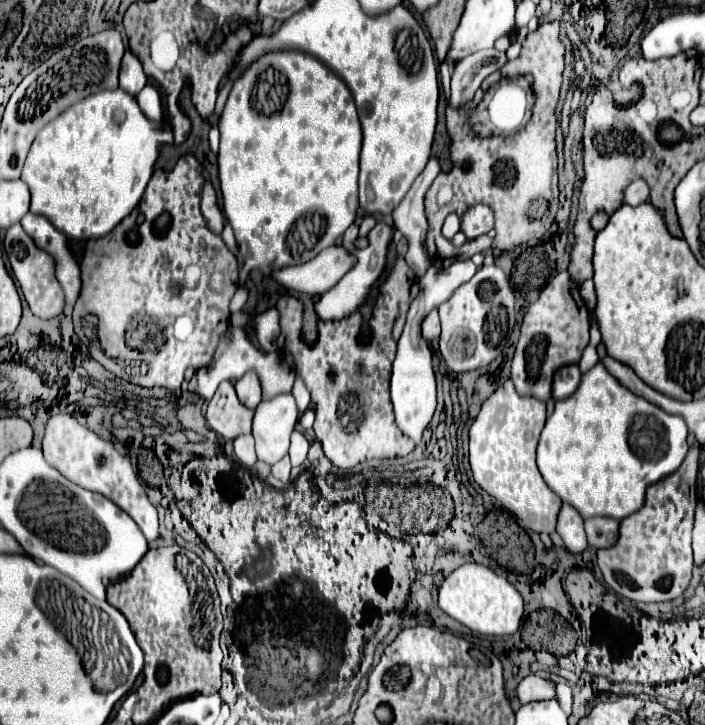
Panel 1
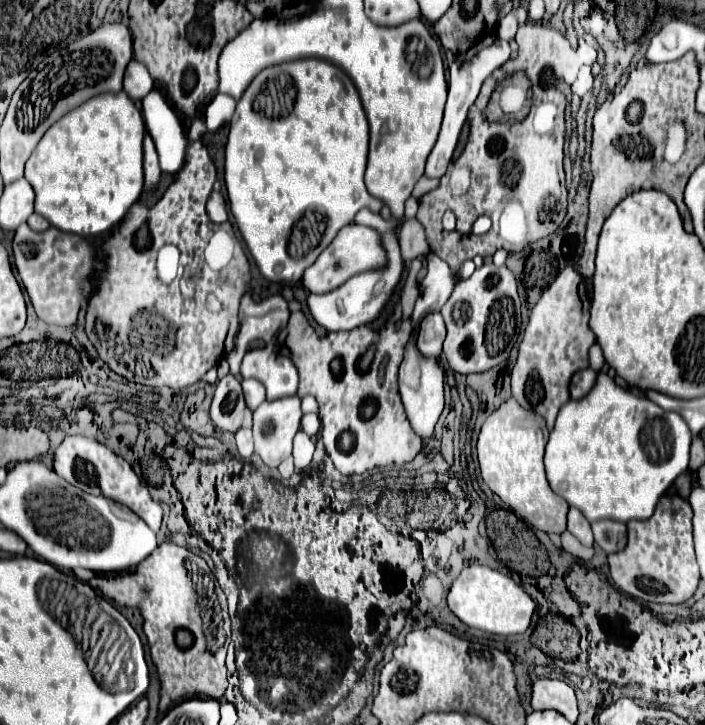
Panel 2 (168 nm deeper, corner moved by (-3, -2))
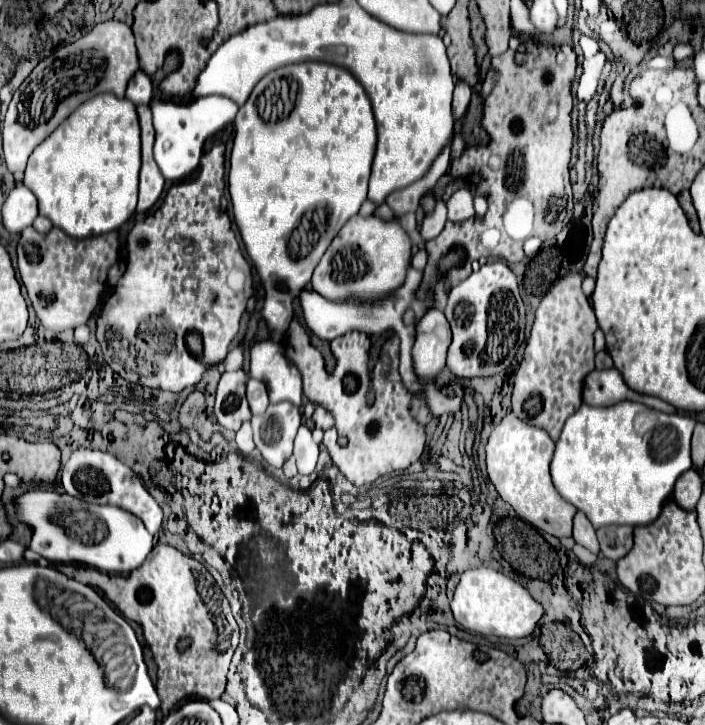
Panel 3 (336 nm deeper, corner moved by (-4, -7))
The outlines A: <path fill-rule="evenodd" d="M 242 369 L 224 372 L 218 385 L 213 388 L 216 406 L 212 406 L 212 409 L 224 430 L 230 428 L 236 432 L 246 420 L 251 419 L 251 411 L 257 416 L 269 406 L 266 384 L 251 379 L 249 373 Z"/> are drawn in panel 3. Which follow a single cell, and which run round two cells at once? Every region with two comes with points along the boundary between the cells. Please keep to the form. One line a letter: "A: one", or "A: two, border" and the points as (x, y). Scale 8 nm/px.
A: two, border (250, 378), (246, 382), (245, 394), (248, 407), (251, 410)

